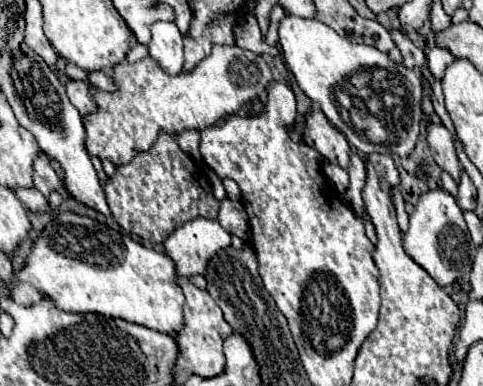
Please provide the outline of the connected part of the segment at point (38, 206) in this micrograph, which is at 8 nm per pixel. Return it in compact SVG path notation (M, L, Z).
M18 188L16 196L30 212L48 212L50 210L46 196L34 188Z

